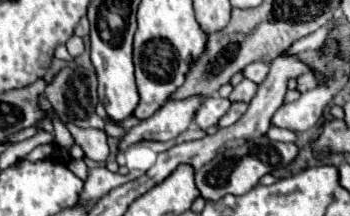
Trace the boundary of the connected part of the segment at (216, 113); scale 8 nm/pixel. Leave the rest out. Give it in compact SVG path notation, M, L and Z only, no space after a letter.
M219 95L207 97L207 99L201 103L201 107L199 107L197 115L195 115L195 123L197 123L201 129L207 129L207 127L211 127L211 125L217 125L217 121L229 111L229 107L231 107L231 101L229 101L229 99L223 99L223 97L219 97Z

